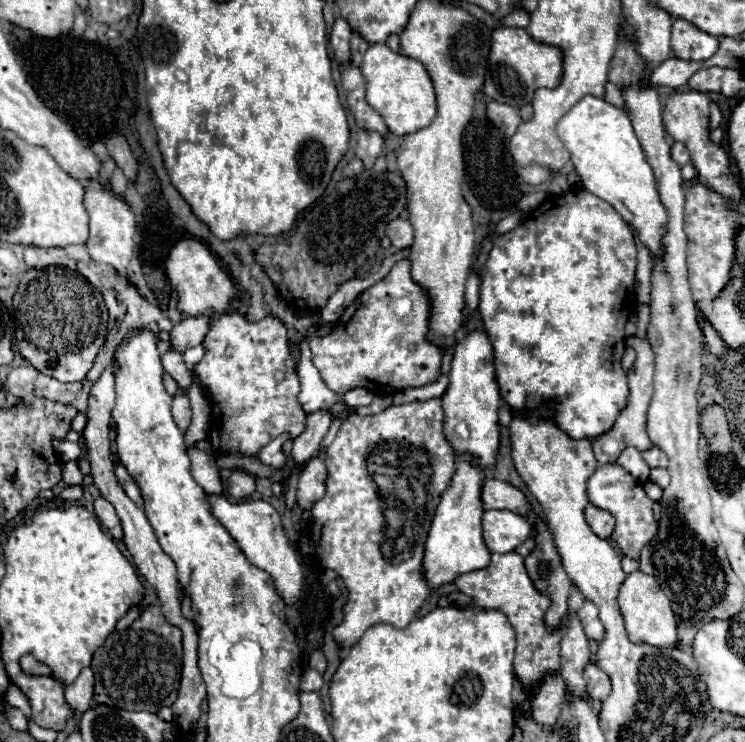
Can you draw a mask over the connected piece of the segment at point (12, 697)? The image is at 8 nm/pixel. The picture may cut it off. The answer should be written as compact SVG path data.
M11 684L11 686L7 688L7 696L5 696L5 700L7 700L11 706L19 708L19 710L27 716L27 720L31 720L31 704L29 704L27 696L25 696L17 686Z

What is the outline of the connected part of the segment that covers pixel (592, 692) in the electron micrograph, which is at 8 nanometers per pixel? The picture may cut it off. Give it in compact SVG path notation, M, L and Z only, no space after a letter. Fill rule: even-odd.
M589 662L585 666L585 672L583 672L583 678L587 682L587 694L591 698L597 698L597 700L605 700L605 696L609 696L611 692L611 680L609 676L593 662Z

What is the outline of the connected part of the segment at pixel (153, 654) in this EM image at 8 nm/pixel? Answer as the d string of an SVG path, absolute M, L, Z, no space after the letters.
M149 606L127 630L115 630L105 640L93 656L91 670L95 674L95 704L157 714L159 708L171 706L177 698L177 674L181 674L181 632L165 622L159 606Z

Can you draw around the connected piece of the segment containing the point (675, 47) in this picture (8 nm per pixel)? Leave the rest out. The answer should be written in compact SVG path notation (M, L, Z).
M675 18L671 30L673 56L681 60L707 60L717 52L719 40L695 28L691 22Z

